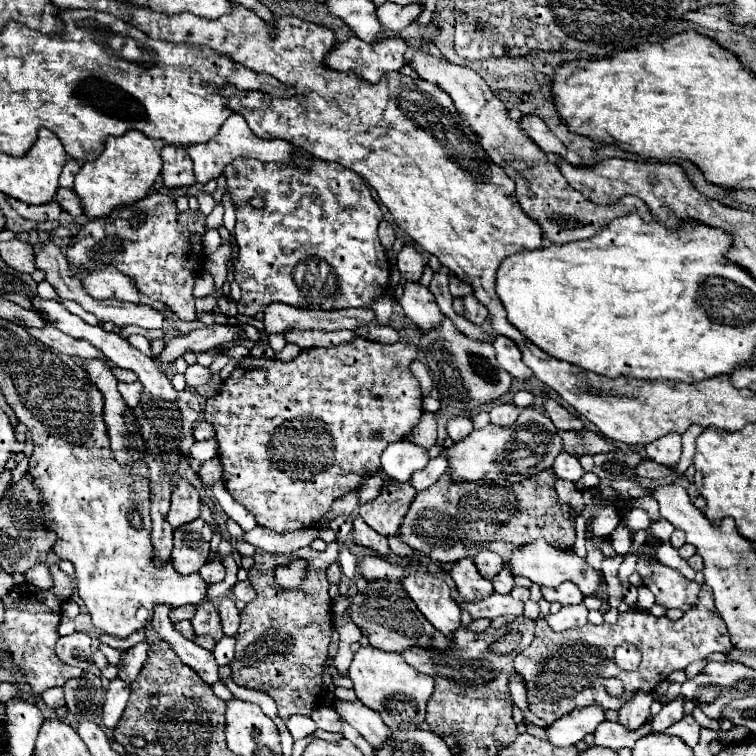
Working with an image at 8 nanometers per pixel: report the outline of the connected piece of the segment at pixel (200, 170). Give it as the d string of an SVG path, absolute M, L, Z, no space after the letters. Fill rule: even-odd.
M232 114L228 116L228 120L220 126L218 134L214 138L210 138L204 144L190 144L186 146L186 152L190 154L190 158L194 160L194 174L196 174L196 182L206 184L212 178L218 178L224 168L238 156L246 156L246 158L256 158L260 162L288 162L292 156L292 146L284 140L264 140L254 136L254 132L250 130L250 126L246 124L242 114Z

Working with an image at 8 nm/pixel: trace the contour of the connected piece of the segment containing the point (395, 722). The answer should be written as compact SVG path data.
M372 646L360 648L348 670L356 696L362 704L376 710L392 730L418 730L426 722L426 704L434 690L432 678L416 672L400 654L384 652Z

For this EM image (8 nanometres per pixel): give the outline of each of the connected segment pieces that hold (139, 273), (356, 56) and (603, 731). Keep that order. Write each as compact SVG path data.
M150 190L136 204L116 208L110 216L86 222L72 236L66 258L70 264L92 264L92 268L108 262L126 274L140 292L166 304L180 320L196 320L192 290L202 272L204 232L204 214L196 210L180 212L172 194Z
M356 36L346 42L338 42L326 56L332 70L354 70L360 78L376 84L386 72L400 70L404 66L404 52L410 44L404 38L386 38L376 44L368 44Z
M604 720L600 724L600 728L596 728L596 732L594 732L594 744L596 746L606 746L606 748L612 748L612 750L632 748L638 738L642 738L642 736L646 736L650 732L652 732L650 720L646 724L642 724L638 730L628 730L618 722Z

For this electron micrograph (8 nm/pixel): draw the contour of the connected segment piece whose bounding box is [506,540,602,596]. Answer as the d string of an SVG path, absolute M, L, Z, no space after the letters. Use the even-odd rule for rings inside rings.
M536 540L532 544L524 544L524 546L514 548L506 568L514 576L526 576L526 578L530 578L532 582L536 582L540 586L558 586L558 584L562 584L566 580L572 580L572 582L576 582L580 586L584 596L594 594L598 590L600 578L602 578L602 574L598 570L594 570L588 562L584 562L584 558L576 556L572 550L570 552L568 550L558 550L558 548L550 546L544 540Z

